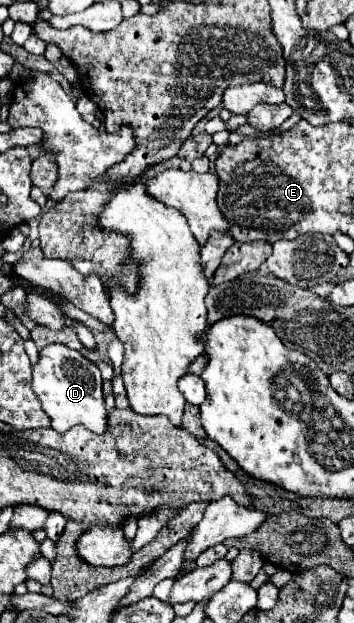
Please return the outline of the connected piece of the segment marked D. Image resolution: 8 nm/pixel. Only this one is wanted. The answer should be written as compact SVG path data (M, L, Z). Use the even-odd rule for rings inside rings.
M50 343L40 349L38 361L32 365L32 391L42 403L44 413L52 421L52 429L66 433L74 425L86 425L94 433L104 433L106 407L102 395L102 377L98 367L80 351L64 343Z

